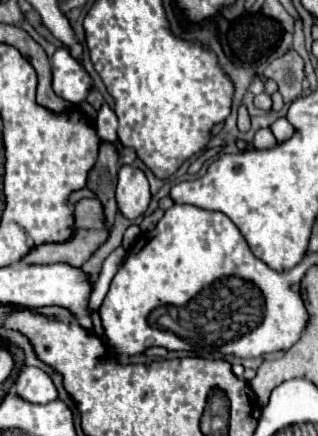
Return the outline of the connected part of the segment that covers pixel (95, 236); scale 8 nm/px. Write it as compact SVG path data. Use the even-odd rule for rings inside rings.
M88 198L88 200L80 200L74 206L74 216L76 216L76 224L74 224L74 238L62 244L42 244L38 248L34 248L22 262L26 264L56 264L56 262L66 262L70 266L82 266L110 236L108 226L104 226L104 208L102 202L98 198Z

